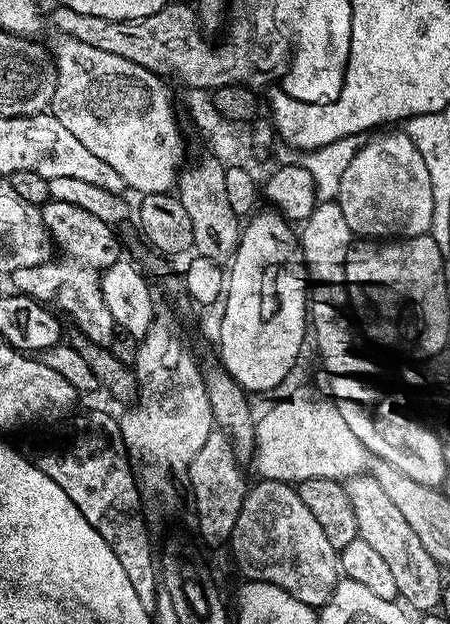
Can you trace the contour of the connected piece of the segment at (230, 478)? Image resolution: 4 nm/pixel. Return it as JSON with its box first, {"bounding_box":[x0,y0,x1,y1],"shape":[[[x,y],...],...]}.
{"bounding_box":[187,429,249,547],"shape":[[[214,429],[210,437],[206,437],[206,445],[198,449],[194,461],[188,466],[187,482],[190,484],[190,503],[196,506],[196,527],[200,530],[200,539],[208,547],[220,547],[231,540],[234,533],[234,525],[238,521],[238,513],[242,509],[242,501],[248,494],[249,484],[244,483],[244,471],[241,460],[237,459],[232,441],[219,429]]]}

